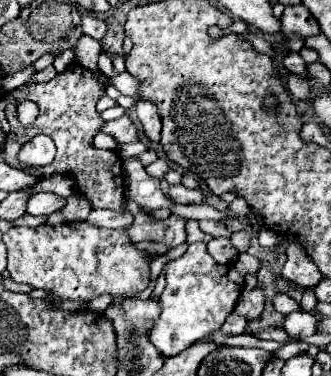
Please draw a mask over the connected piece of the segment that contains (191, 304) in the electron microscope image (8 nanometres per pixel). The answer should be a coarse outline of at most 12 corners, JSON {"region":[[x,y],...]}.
{"region":[[205,242],[165,268],[149,342],[175,356],[233,312],[243,288]]}

